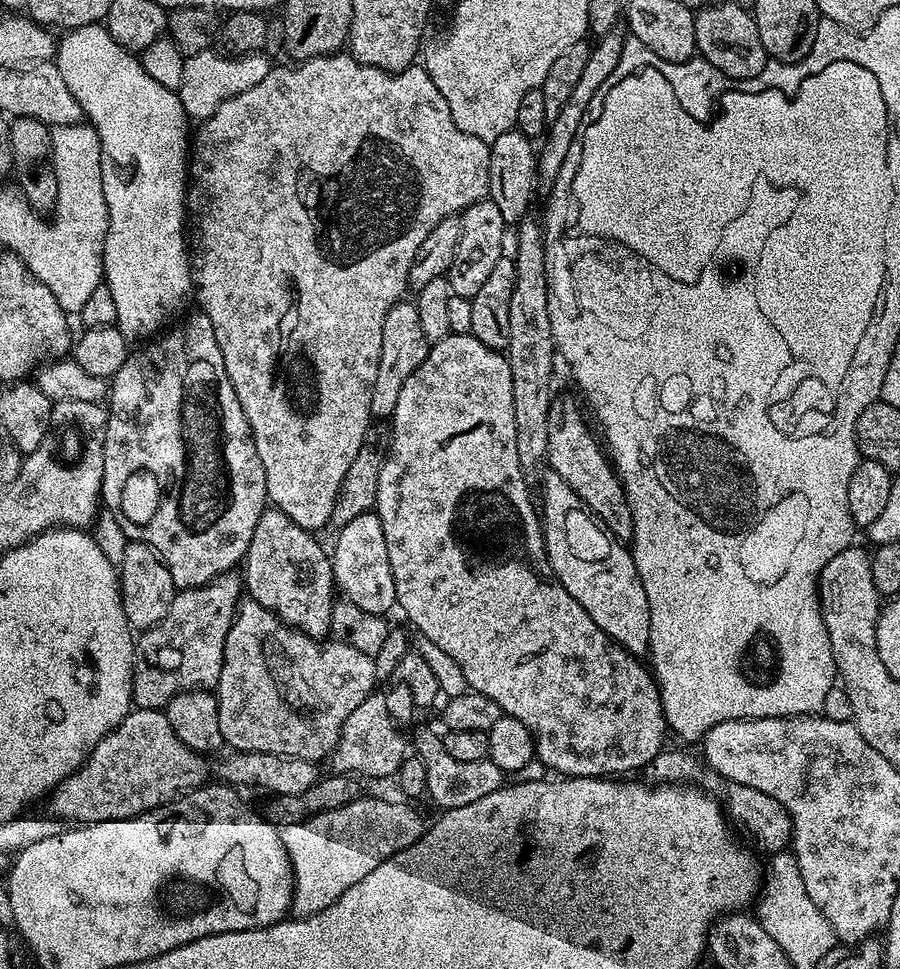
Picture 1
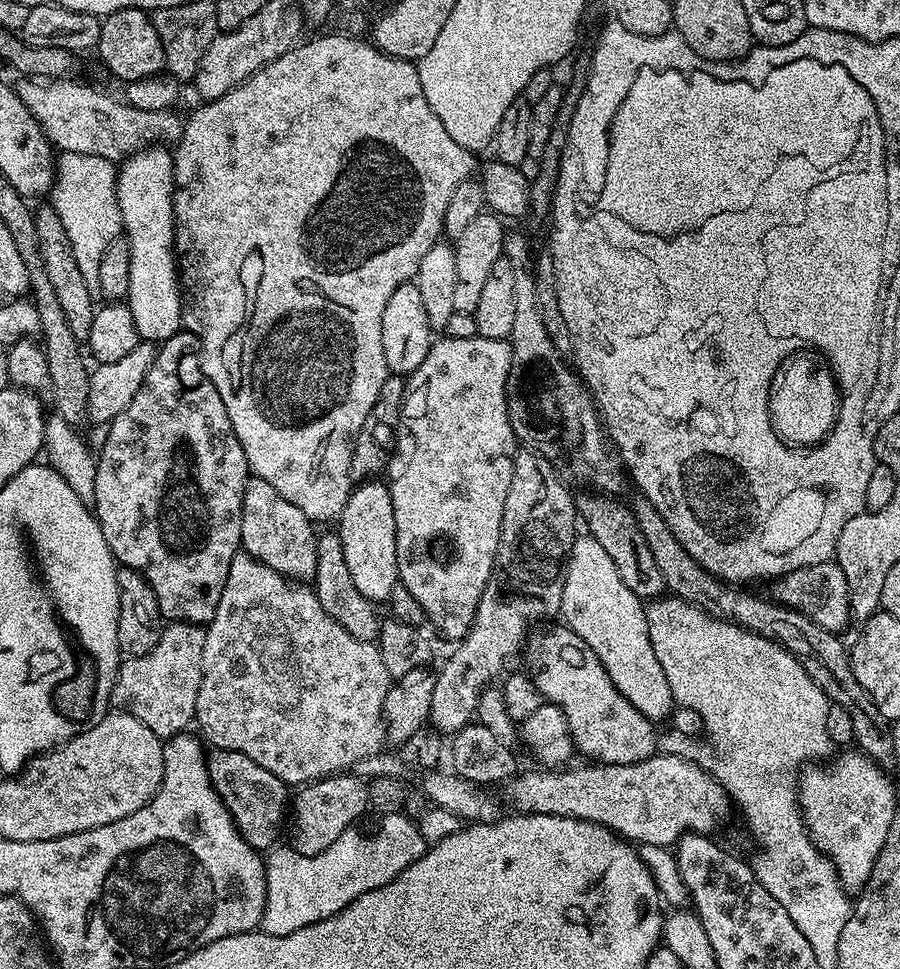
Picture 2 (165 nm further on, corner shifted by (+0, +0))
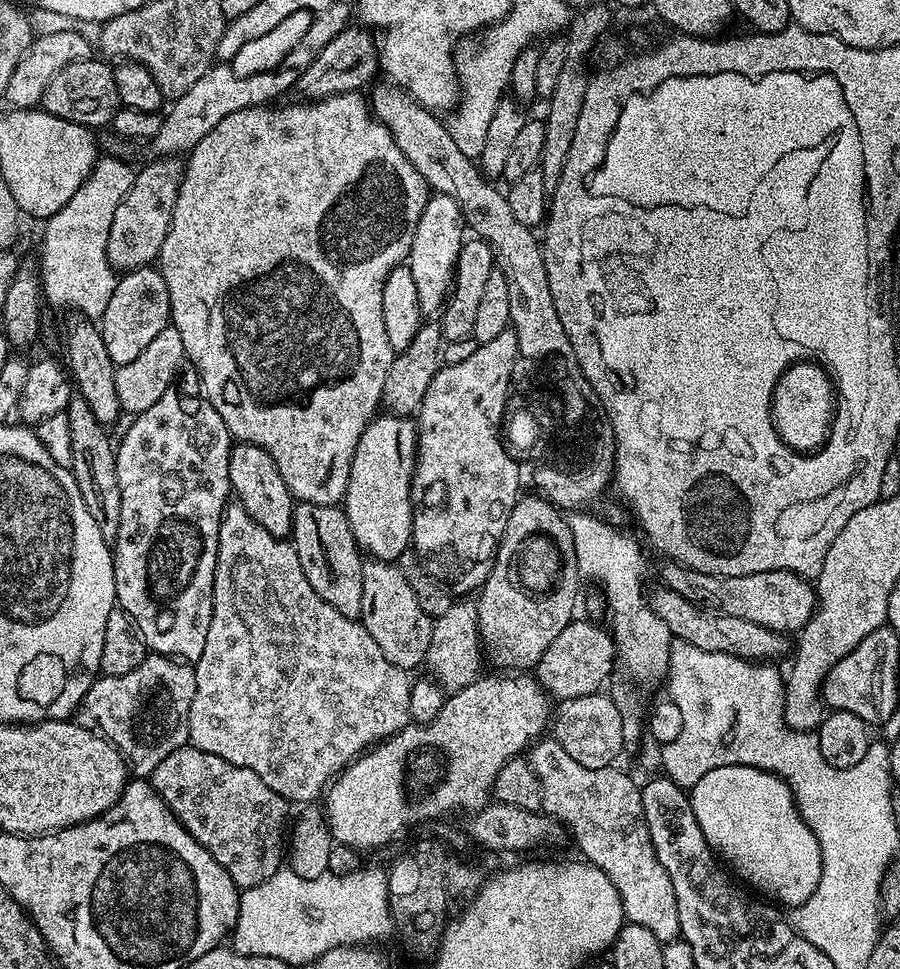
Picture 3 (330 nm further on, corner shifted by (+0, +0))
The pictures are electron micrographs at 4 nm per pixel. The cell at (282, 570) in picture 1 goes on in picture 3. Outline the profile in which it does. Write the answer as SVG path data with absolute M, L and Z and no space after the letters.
M233 443L228 477L235 499L250 514L250 518L254 518L258 526L262 526L262 530L270 530L270 534L281 538L291 537L294 497L286 482L282 482L282 474L278 474L274 458L270 458L270 454L262 450L262 446Z

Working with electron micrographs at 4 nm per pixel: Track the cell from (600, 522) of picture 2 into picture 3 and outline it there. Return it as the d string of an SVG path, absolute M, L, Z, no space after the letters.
M663 586L657 588L657 592L650 596L653 612L666 622L677 641L698 646L698 650L721 652L753 662L776 662L779 656L788 652L789 637L783 632L758 626L758 622L746 618L730 618L730 614L722 614L714 608L699 608L694 602L682 598L682 594L674 594L674 590Z

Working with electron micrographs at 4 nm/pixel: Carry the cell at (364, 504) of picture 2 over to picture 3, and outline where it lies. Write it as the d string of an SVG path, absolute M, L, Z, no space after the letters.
M380 414L368 423L354 450L350 482L342 507L348 516L356 545L361 553L367 554L373 560L399 561L400 555L409 551L412 542L412 463L416 451L416 430L415 423L409 417Z

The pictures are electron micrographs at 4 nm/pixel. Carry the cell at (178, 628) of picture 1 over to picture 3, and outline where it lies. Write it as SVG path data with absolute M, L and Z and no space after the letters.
M149 654L135 670L130 670L130 674L101 675L96 679L77 706L74 720L86 730L95 732L111 742L119 750L133 777L148 778L158 766L158 762L166 758L166 754L174 754L174 750L189 743L188 719L195 689L196 669L191 663L181 662L171 656Z

